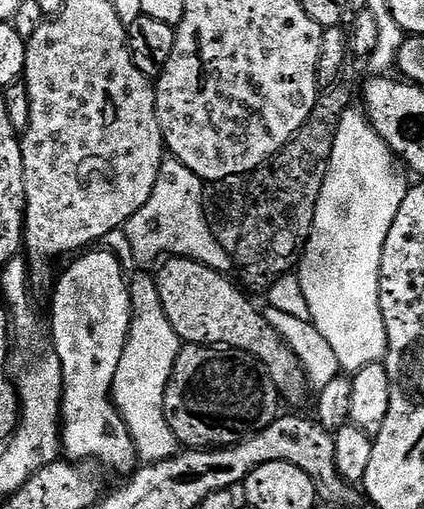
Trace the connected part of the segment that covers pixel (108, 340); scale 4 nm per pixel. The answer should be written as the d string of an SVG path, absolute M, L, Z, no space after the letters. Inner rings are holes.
M101 248L74 257L61 278L59 274L51 291L51 345L61 361L61 444L68 461L74 464L106 462L125 476L139 461L131 432L111 395L115 368L119 368L119 360L123 360L133 305L129 299L129 282L121 275L120 260L109 250L97 249Z

